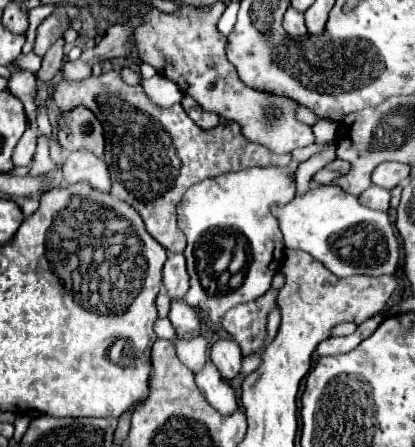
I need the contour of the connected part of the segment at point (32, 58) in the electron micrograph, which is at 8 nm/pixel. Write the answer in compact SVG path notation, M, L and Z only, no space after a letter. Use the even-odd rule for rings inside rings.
M29 52L29 54L21 54L17 58L17 64L21 64L21 68L27 68L27 70L31 70L35 74L39 70L39 66L41 66L41 58L35 52Z

